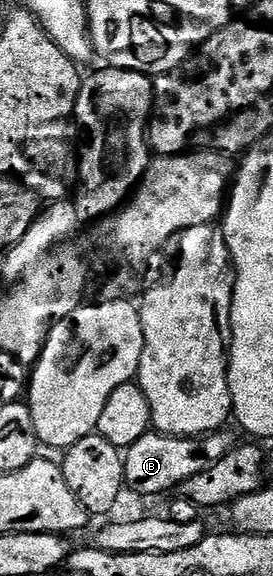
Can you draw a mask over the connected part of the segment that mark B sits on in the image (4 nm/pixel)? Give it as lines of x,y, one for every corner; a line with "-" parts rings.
149,431
138,439
138,443
123,450
125,486
144,497
156,497
171,489
179,490
190,479
194,479
194,475
202,475
202,471
210,471
214,463
226,459
233,448
234,442
228,431
205,433
203,437
171,437

